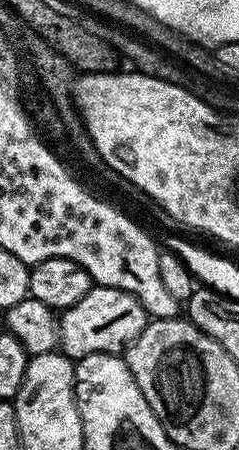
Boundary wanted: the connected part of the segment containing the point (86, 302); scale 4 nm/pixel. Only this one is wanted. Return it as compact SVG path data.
M94 286L74 306L63 309L59 313L58 323L60 326L59 351L63 352L69 360L79 362L87 355L107 352L120 354L133 344L142 334L142 330L150 322L147 310L126 290L117 288L102 288Z

